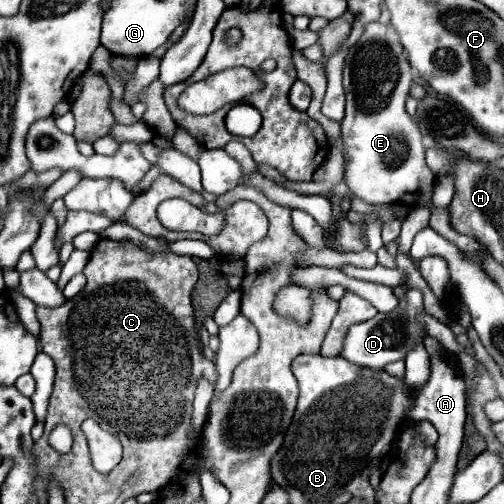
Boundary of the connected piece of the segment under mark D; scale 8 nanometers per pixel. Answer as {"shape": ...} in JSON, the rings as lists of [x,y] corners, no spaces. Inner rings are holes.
{"shape":[[[408,289],[406,295],[400,299],[396,311],[378,313],[370,321],[352,325],[346,335],[344,349],[340,355],[360,367],[370,367],[370,369],[384,369],[388,363],[404,359],[406,353],[416,345],[416,341],[424,339],[428,335],[424,325],[420,325],[420,321],[418,321],[420,313],[424,313],[422,293],[420,293],[420,289]]]}

